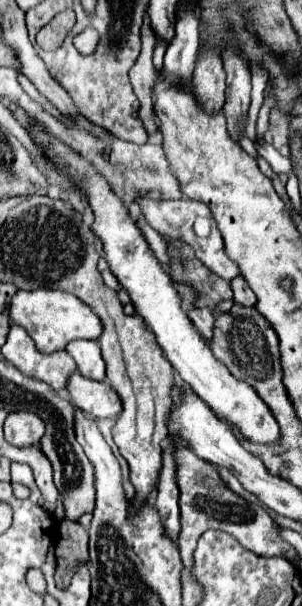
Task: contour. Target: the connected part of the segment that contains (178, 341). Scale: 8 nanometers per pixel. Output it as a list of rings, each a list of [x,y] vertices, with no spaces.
[[[33,127],[31,129],[33,139],[43,145],[47,155],[55,157],[57,163],[65,165],[69,169],[69,175],[79,179],[77,185],[83,187],[83,195],[89,201],[89,207],[93,211],[93,231],[99,235],[105,247],[105,255],[109,261],[111,271],[123,285],[123,289],[131,295],[131,301],[135,305],[137,315],[143,317],[147,327],[155,333],[155,339],[159,347],[163,349],[165,357],[173,365],[173,369],[179,373],[179,377],[213,409],[213,413],[241,429],[241,433],[257,443],[273,443],[279,439],[279,425],[273,419],[269,407],[261,401],[261,397],[255,393],[255,389],[239,379],[235,379],[229,369],[219,363],[213,353],[209,351],[207,341],[197,333],[193,323],[189,321],[187,313],[181,307],[181,299],[177,289],[171,283],[171,277],[161,269],[159,261],[151,253],[147,241],[143,239],[141,231],[137,229],[135,221],[127,213],[127,207],[121,199],[117,199],[107,181],[89,165],[83,161],[75,151],[71,151],[61,141],[49,137],[43,129]]]

